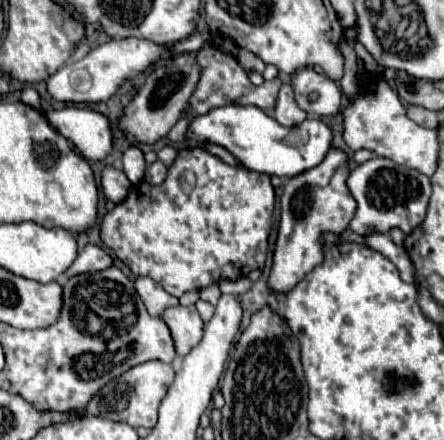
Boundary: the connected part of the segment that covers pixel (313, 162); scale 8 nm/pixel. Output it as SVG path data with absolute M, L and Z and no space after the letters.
M226 105L202 117L194 117L188 135L196 137L200 143L222 145L252 171L278 177L294 177L320 165L332 149L332 129L322 119L306 119L300 125L284 127L254 105Z

